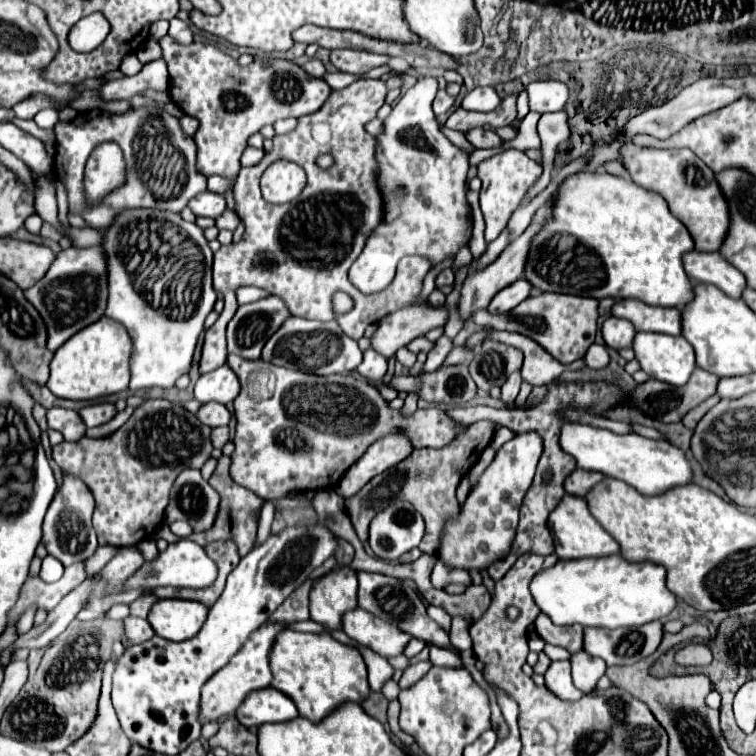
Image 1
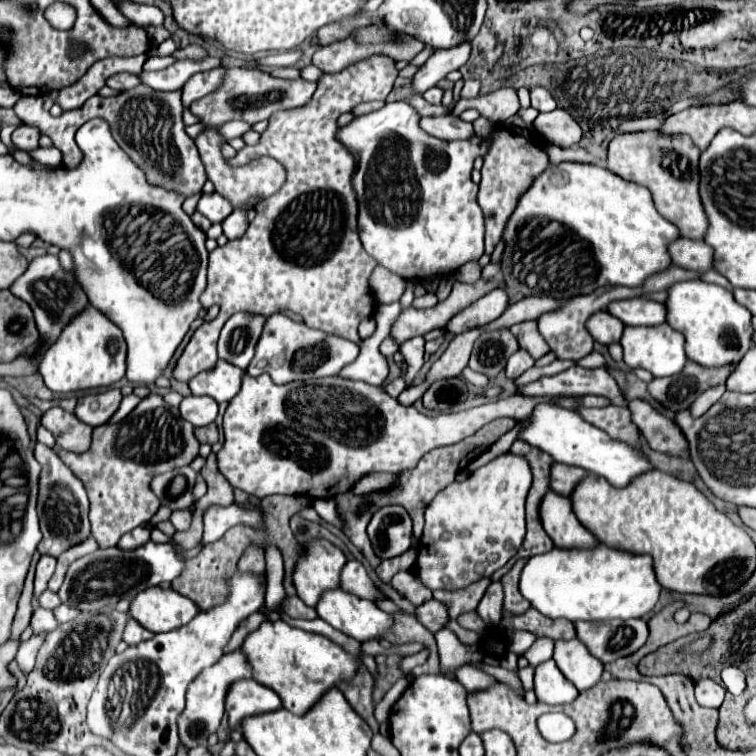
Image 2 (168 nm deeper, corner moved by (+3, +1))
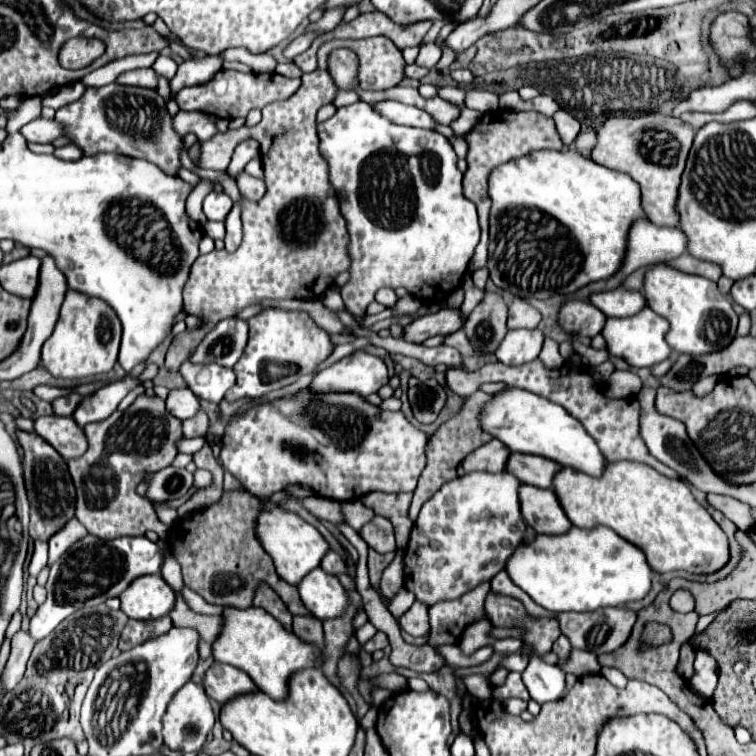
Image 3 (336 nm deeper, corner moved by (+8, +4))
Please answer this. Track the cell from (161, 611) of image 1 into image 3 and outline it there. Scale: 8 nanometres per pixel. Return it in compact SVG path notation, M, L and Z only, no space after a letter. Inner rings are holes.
M159 573L137 577L121 595L121 611L131 619L159 619L175 605L175 591Z

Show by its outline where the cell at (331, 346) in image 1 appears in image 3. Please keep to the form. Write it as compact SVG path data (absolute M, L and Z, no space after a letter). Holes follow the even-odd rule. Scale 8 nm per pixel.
M263 309L261 313L251 317L247 325L249 325L249 341L247 341L245 353L233 367L237 381L225 393L227 401L237 401L243 397L261 399L271 391L291 385L301 375L315 371L333 351L329 333L317 327L315 321L301 311ZM265 363L279 363L279 365L265 365Z

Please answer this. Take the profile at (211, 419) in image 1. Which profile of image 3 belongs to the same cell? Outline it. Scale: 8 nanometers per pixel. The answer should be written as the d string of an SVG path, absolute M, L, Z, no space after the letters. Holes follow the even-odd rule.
M189 387L183 389L171 389L165 405L169 409L169 413L173 413L173 417L177 419L189 419L199 411L199 399L195 397L195 393Z

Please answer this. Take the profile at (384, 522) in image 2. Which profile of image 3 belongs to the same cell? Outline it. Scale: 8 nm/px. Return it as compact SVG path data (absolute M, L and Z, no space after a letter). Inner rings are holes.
M375 515L375 519L371 523L367 523L361 531L359 531L361 539L367 543L369 549L375 549L377 553L389 553L395 551L395 535L393 535L393 525L389 525L389 521L385 521L385 517Z

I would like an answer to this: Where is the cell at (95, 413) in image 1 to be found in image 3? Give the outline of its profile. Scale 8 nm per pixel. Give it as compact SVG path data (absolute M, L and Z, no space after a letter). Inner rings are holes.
M125 377L117 383L111 383L99 391L95 391L93 395L85 397L85 401L75 409L73 419L77 421L79 427L85 427L87 423L95 423L101 419L107 419L119 405L119 401L137 385L141 385L139 379L131 379Z

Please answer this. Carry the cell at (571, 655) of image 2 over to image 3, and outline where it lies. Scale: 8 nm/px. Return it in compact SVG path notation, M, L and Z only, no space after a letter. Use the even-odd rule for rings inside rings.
M559 635L559 639L553 643L553 653L557 653L559 661L567 659L569 657L569 651L571 651L571 645L569 645L569 639L565 635Z

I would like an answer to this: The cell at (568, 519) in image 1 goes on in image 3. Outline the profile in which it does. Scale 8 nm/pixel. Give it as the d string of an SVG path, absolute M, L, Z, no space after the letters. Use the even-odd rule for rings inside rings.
M521 485L519 503L525 523L535 533L561 535L569 531L571 521L563 513L553 489L537 489L533 485Z

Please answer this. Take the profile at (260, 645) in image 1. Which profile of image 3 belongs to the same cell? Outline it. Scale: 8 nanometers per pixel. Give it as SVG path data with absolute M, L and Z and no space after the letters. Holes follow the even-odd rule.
M193 681L185 683L181 691L175 693L173 701L167 707L167 713L163 717L163 741L169 749L181 751L181 753L197 753L203 749L203 743L213 729L215 715L209 703L209 697L205 695L205 689L201 685L195 685Z

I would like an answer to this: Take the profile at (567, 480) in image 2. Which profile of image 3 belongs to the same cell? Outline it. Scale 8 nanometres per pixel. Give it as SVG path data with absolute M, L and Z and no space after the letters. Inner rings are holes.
M511 453L507 459L505 469L513 473L521 483L535 485L541 489L551 489L553 475L561 469L551 459L539 457L539 455L525 455L525 453Z

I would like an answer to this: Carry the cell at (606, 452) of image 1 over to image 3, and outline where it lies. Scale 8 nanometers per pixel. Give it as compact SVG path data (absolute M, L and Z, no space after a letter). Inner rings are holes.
M505 387L495 393L491 401L481 407L479 423L485 433L499 439L513 453L531 453L541 455L551 461L557 461L563 467L573 467L587 475L599 477L605 467L605 459L597 449L597 443L581 429L581 423L573 419L561 405L517 387Z

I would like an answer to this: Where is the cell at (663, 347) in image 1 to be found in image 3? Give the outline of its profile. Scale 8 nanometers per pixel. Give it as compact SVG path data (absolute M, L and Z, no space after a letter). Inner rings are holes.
M647 307L647 309L641 309L641 313L633 317L625 317L625 319L609 317L601 335L605 337L607 351L613 357L627 361L631 367L653 367L671 355L671 347L665 341L667 331L669 331L667 321L661 315L657 315L653 309Z

